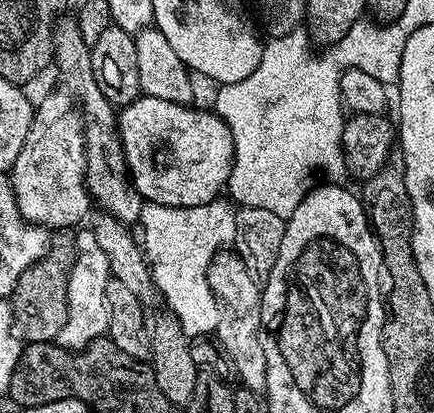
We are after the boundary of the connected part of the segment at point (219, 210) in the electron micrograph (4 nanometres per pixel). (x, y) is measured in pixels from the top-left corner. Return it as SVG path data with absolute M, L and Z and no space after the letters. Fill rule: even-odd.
M226 197L213 199L204 205L192 205L181 209L171 209L168 205L149 204L150 227L140 231L140 246L146 253L146 261L150 264L150 277L154 281L159 294L168 297L177 311L182 315L187 331L201 331L204 337L210 337L218 330L218 306L216 297L212 297L208 285L208 269L214 256L227 245L234 243L236 237L235 204L230 204Z

